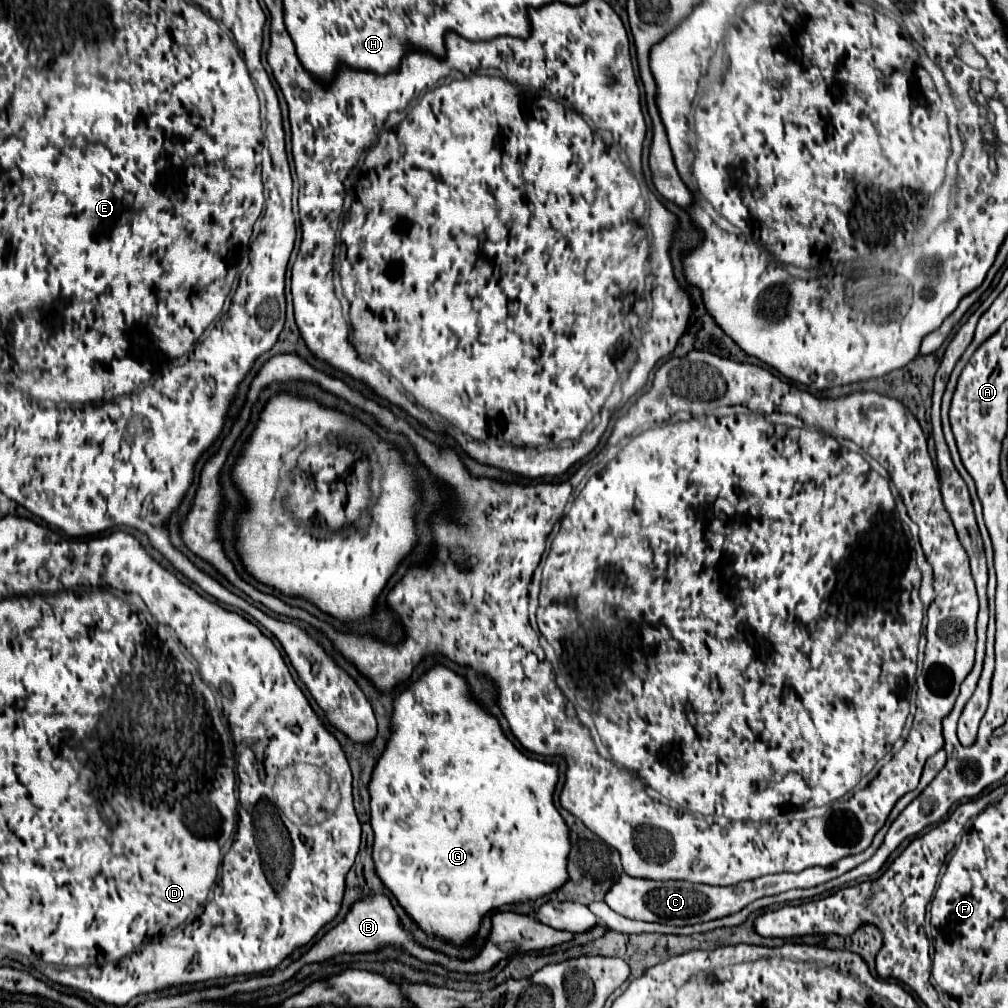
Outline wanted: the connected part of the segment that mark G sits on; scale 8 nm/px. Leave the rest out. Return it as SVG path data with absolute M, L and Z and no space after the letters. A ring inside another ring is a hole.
M436 664L420 680L412 682L408 688L400 692L394 700L394 716L390 738L384 746L382 756L378 758L372 778L368 784L370 792L370 824L374 828L374 846L372 846L372 860L376 868L376 876L388 888L404 912L430 936L440 936L452 946L464 946L472 942L480 930L482 918L500 906L506 904L522 904L522 902L536 902L538 898L556 892L568 882L568 854L570 854L570 830L554 808L554 790L558 784L558 764L542 762L536 758L528 758L522 754L512 740L508 740L502 732L498 718L494 718L478 700L472 698L468 680L458 676L454 670Z

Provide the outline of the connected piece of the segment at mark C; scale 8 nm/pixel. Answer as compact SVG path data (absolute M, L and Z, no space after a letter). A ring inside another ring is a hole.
M804 870L800 874L764 876L764 878L756 878L750 882L738 882L736 886L726 886L726 888L678 882L678 880L656 882L656 880L632 878L628 874L622 874L620 882L616 882L616 886L612 886L612 890L606 894L604 902L618 914L624 914L626 918L632 918L632 920L660 922L660 924L672 924L672 926L690 926L690 924L710 922L716 918L736 914L758 898L788 892L794 888L808 888L808 870Z

